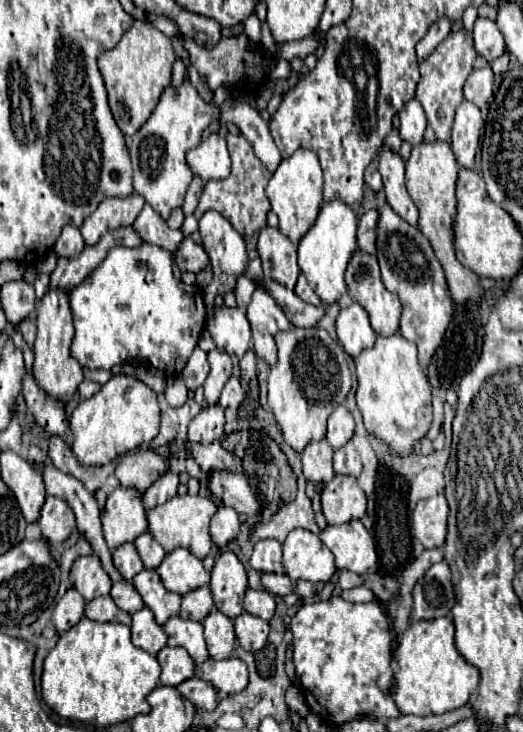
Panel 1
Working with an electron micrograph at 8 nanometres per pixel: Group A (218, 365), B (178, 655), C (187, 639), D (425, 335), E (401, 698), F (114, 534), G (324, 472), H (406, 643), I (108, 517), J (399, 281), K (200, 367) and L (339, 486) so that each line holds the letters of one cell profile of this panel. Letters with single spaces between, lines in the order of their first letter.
A
B
C
D J
E H
F I
G
K
L

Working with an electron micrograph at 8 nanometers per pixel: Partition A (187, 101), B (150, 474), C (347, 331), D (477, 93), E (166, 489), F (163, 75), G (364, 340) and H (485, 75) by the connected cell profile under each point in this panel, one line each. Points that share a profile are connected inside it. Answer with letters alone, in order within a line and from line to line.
A
B
C G
D H
E
F

